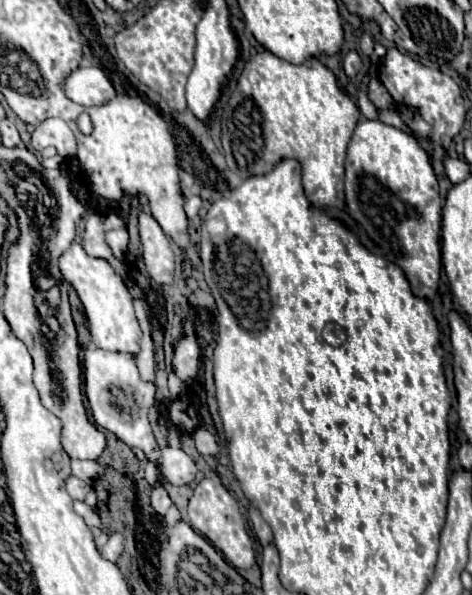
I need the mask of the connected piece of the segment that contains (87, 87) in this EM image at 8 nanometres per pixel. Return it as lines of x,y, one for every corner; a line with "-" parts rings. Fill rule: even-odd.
79,67
65,79
65,93
71,101
83,107
95,107
111,101
115,97
115,89
99,67

